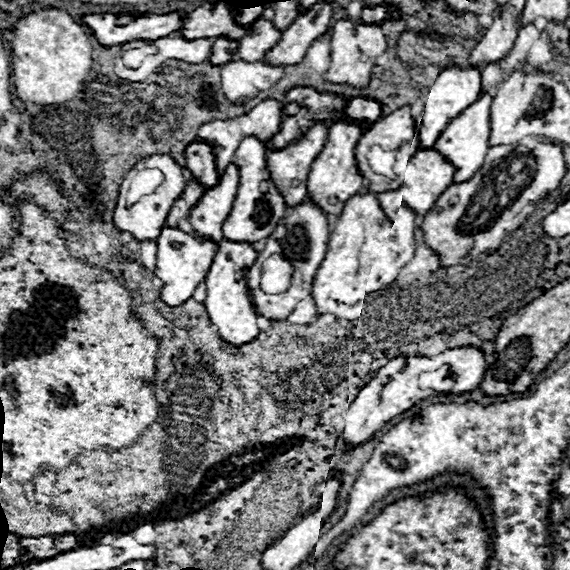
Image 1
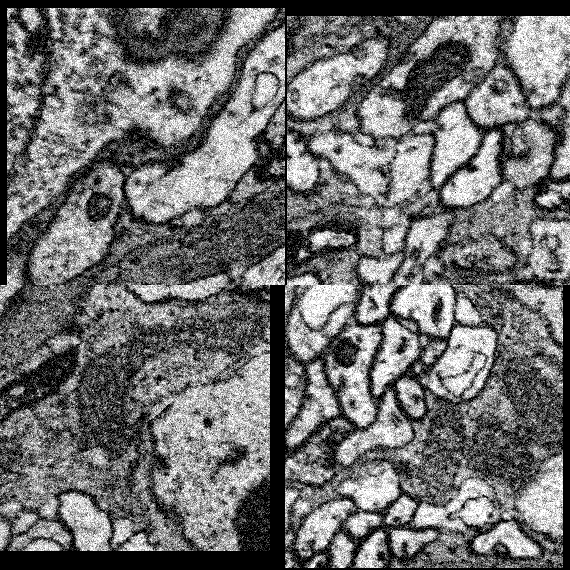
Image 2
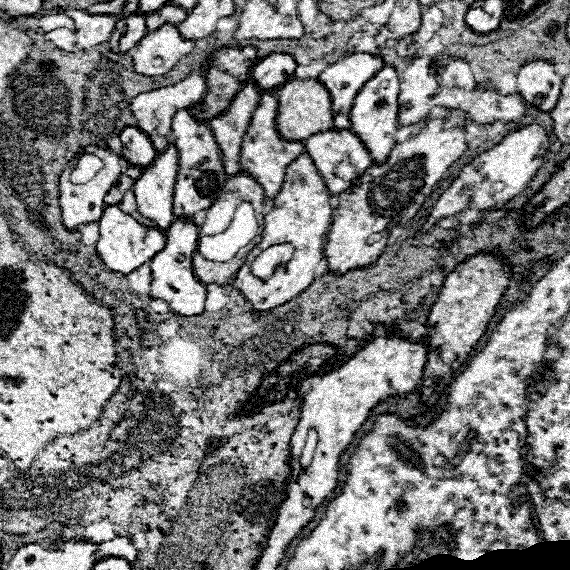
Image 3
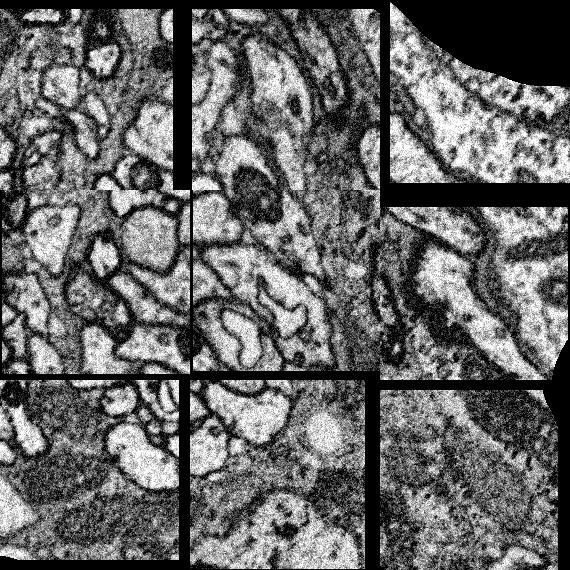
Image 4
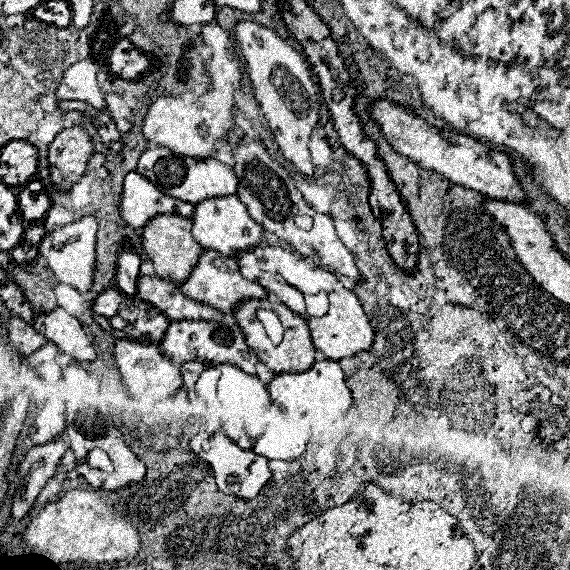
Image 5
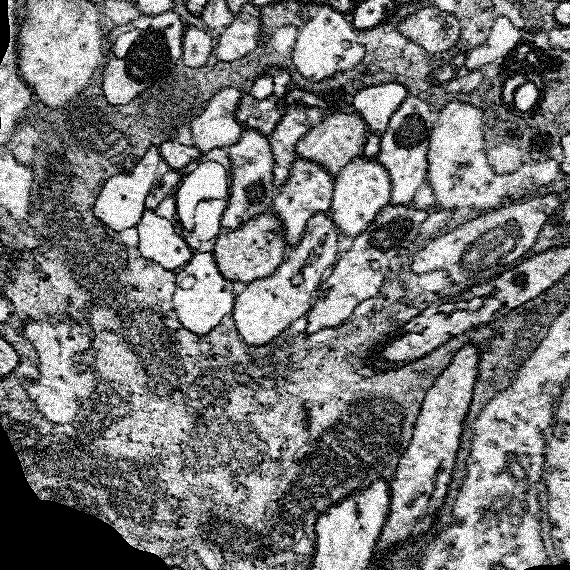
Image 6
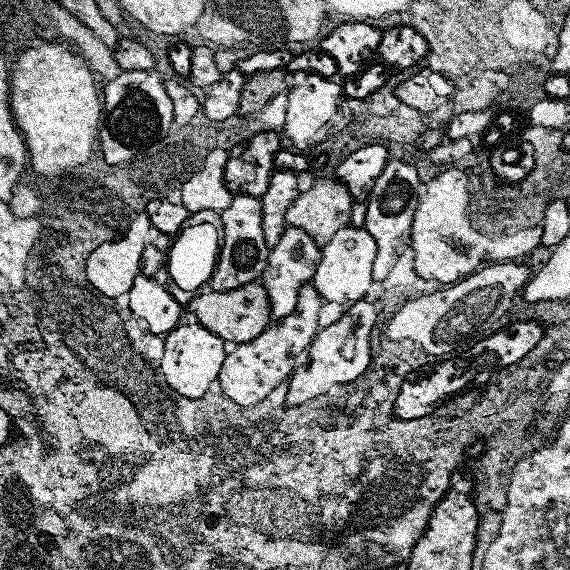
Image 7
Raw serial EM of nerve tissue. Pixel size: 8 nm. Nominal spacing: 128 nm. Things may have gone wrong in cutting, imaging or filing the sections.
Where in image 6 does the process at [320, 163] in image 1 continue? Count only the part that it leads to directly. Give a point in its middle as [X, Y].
[309, 191]

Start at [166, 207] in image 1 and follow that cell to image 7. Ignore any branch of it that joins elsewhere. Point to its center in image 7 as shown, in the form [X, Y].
[112, 268]

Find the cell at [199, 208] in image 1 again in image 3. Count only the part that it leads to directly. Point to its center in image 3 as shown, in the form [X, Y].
[151, 191]

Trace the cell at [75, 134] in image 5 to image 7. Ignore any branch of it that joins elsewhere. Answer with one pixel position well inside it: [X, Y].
[418, 93]

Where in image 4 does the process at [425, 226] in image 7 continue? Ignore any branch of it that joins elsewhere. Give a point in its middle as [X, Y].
[161, 133]

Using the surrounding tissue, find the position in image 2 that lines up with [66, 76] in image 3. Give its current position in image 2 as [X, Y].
[476, 463]

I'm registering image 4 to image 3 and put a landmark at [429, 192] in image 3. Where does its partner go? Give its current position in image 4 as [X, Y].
[259, 150]

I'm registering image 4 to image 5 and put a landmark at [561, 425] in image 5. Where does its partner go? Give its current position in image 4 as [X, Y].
[505, 502]

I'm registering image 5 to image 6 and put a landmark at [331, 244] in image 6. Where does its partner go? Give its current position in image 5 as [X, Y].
[286, 265]

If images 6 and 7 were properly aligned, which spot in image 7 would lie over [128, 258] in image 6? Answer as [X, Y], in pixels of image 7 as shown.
[121, 313]

